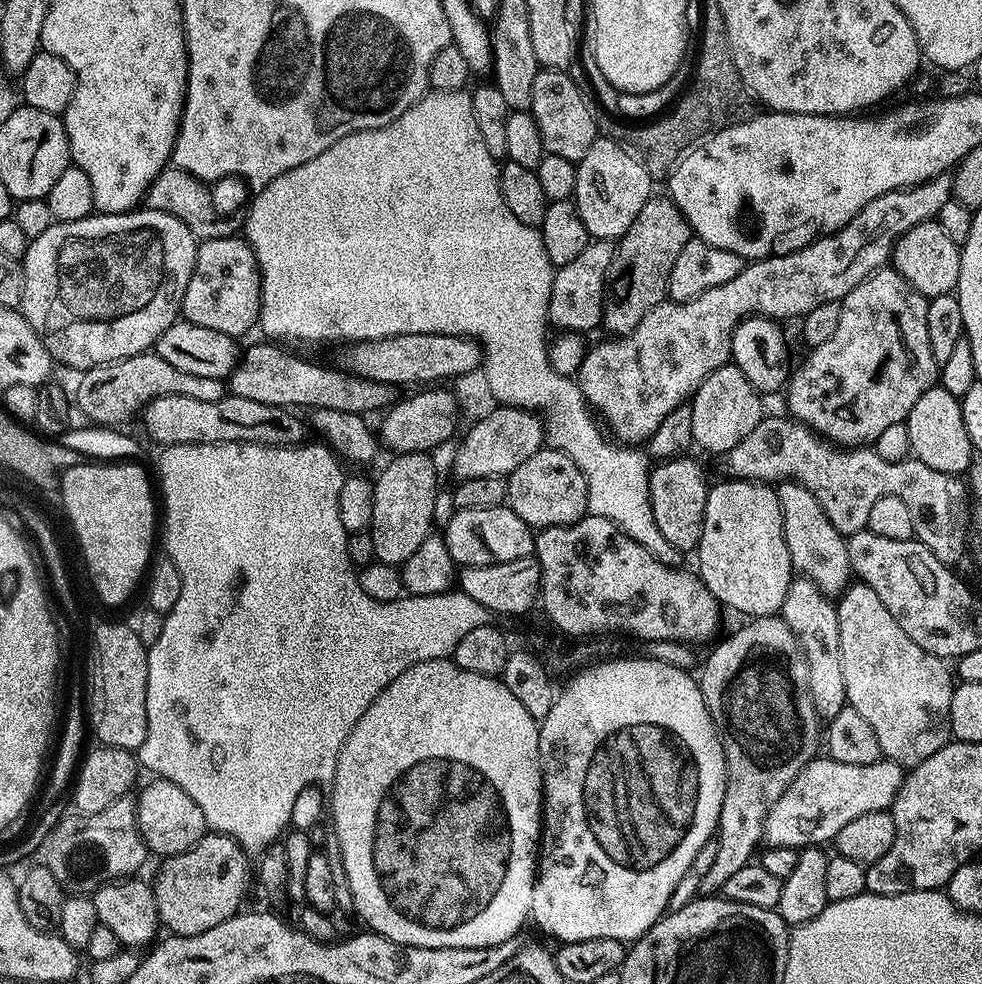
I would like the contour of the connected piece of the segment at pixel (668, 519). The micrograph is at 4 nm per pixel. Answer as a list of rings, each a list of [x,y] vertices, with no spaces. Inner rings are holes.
[[[680,454],[675,458],[665,459],[653,467],[648,477],[649,494],[651,496],[653,518],[662,537],[666,538],[669,549],[688,552],[697,547],[704,525],[706,502],[708,501],[709,483],[700,477],[700,468],[687,455]]]

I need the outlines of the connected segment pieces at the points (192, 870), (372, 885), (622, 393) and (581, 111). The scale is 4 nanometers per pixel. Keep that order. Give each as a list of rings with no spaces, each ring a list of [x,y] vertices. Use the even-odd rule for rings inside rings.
[[[205,834],[195,848],[163,857],[156,881],[153,879],[150,884],[159,923],[163,927],[165,924],[169,933],[193,936],[235,916],[248,880],[247,859],[244,849],[232,837],[223,834]]]
[[[451,659],[427,660],[426,662],[418,662],[414,666],[410,666],[404,672],[398,674],[398,678],[394,678],[394,682],[390,682],[390,686],[386,686],[386,690],[382,690],[376,695],[375,702],[366,710],[366,714],[362,714],[362,718],[354,727],[352,732],[346,738],[346,742],[340,751],[340,757],[336,763],[336,776],[330,782],[332,788],[332,796],[330,792],[330,816],[332,812],[332,820],[336,823],[336,840],[340,843],[340,856],[344,859],[342,870],[348,879],[348,885],[352,891],[352,902],[355,911],[360,911],[360,916],[365,920],[367,927],[371,931],[378,933],[380,936],[390,938],[399,944],[409,944],[410,946],[450,946],[451,948],[489,948],[495,944],[501,944],[507,940],[513,939],[517,934],[516,931],[524,924],[524,919],[529,919],[532,911],[532,891],[536,885],[536,873],[538,871],[538,845],[542,840],[542,765],[540,763],[540,729],[538,722],[526,710],[526,706],[522,706],[522,702],[518,702],[518,698],[514,698],[514,694],[510,694],[507,686],[495,676],[483,676],[482,674],[474,674],[462,670]]]
[[[948,174],[935,176],[932,180],[926,180],[922,184],[914,184],[910,188],[905,188],[898,192],[887,192],[870,201],[845,228],[831,232],[828,236],[821,236],[819,240],[808,244],[804,248],[794,250],[785,256],[767,256],[765,260],[754,260],[745,263],[744,269],[738,274],[738,278],[730,278],[730,282],[722,282],[722,286],[718,286],[717,288],[707,288],[705,292],[689,300],[674,300],[671,298],[661,300],[659,304],[655,304],[655,306],[640,319],[632,332],[627,333],[623,338],[608,338],[612,340],[604,340],[601,344],[596,344],[593,348],[591,346],[585,351],[584,359],[578,371],[578,381],[583,392],[583,399],[591,405],[595,415],[599,417],[601,421],[604,419],[605,422],[608,423],[609,429],[607,428],[607,431],[609,433],[612,431],[613,434],[617,436],[617,438],[615,437],[617,441],[623,442],[628,446],[639,445],[641,443],[639,440],[642,440],[642,442],[647,441],[649,437],[653,436],[658,430],[662,420],[666,419],[677,407],[683,405],[685,401],[695,393],[696,389],[700,387],[702,381],[706,379],[710,373],[721,368],[723,364],[729,363],[732,354],[732,331],[736,329],[737,324],[739,324],[745,316],[766,316],[770,320],[785,322],[784,320],[790,319],[791,316],[803,318],[810,310],[814,310],[814,306],[822,306],[826,302],[839,302],[843,300],[846,294],[850,294],[850,290],[854,290],[854,286],[858,286],[868,276],[872,275],[873,272],[885,267],[885,265],[889,263],[893,247],[896,241],[900,239],[902,233],[909,232],[914,226],[922,224],[926,220],[933,219],[933,217],[939,213],[940,207],[950,199],[951,192],[952,178],[951,175]]]
[[[540,70],[534,78],[530,111],[538,126],[538,134],[542,134],[545,153],[580,162],[597,140],[598,129],[593,109],[588,109],[579,86],[568,75],[564,70]]]

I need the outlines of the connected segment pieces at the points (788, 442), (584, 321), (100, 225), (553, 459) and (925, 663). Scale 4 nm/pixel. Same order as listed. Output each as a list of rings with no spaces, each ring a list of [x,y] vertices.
[[[765,415],[760,424],[754,426],[742,442],[738,442],[738,446],[728,451],[726,460],[732,471],[729,473],[737,480],[780,482],[787,478],[802,484],[810,494],[814,494],[824,508],[826,518],[845,537],[867,529],[870,506],[874,506],[874,502],[886,493],[895,496],[897,492],[908,492],[908,484],[920,492],[920,488],[924,488],[924,484],[932,484],[932,480],[946,480],[945,473],[930,470],[930,466],[915,458],[894,464],[886,462],[868,446],[842,451],[819,438],[805,425],[781,416]]]
[[[593,239],[586,250],[578,254],[578,258],[555,269],[548,303],[548,319],[553,329],[585,334],[591,328],[601,327],[608,290],[608,271],[614,262],[615,253],[616,244],[613,241]]]
[[[145,207],[144,212],[140,211],[93,214],[65,224],[53,222],[40,237],[29,243],[28,252],[22,261],[24,285],[18,311],[21,316],[26,318],[28,325],[36,331],[37,338],[43,342],[57,365],[65,364],[68,368],[87,370],[97,368],[100,364],[112,364],[116,360],[124,360],[127,356],[136,356],[140,352],[149,351],[162,333],[171,324],[177,323],[178,313],[181,311],[182,301],[186,294],[186,286],[190,282],[190,274],[194,270],[198,241],[194,233],[178,218],[149,207]]]
[[[547,446],[541,447],[526,462],[522,462],[507,477],[507,507],[522,518],[533,530],[560,528],[563,524],[575,524],[588,512],[587,478],[568,454]]]
[[[849,583],[840,599],[838,639],[847,707],[866,718],[887,759],[901,766],[921,764],[949,743],[953,673],[941,657],[910,639],[870,586]]]

